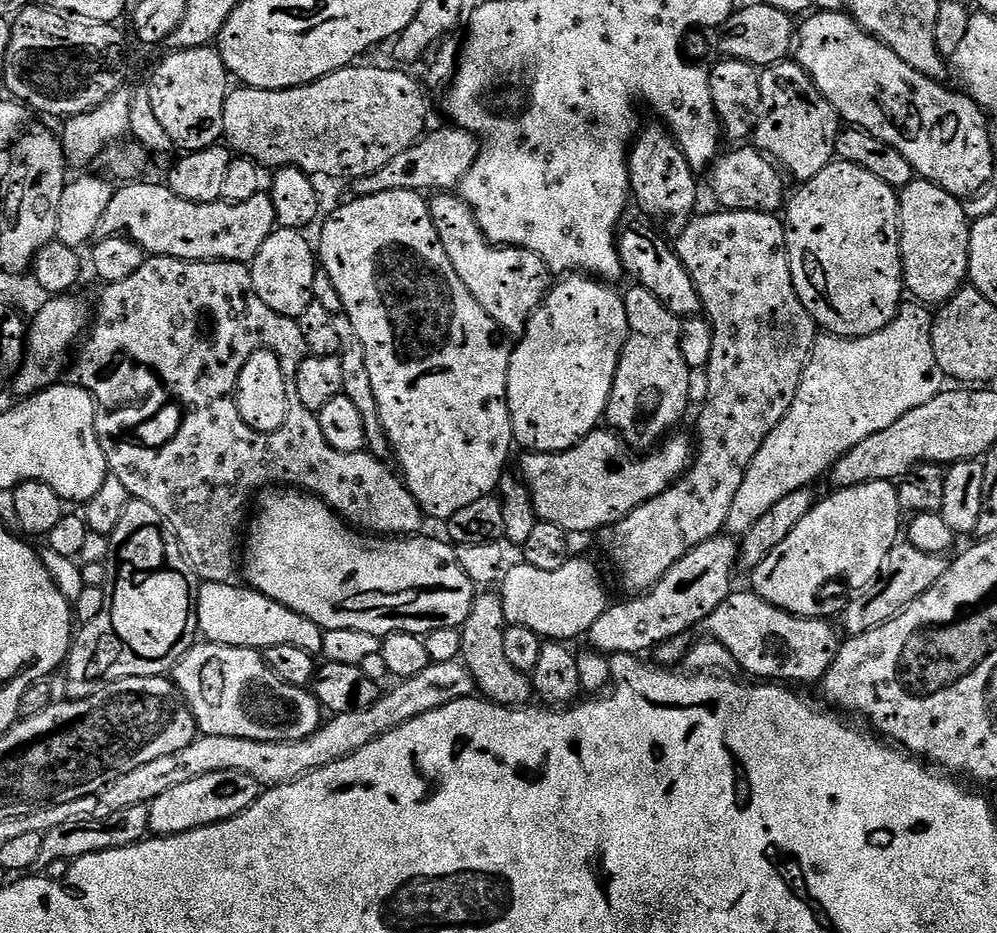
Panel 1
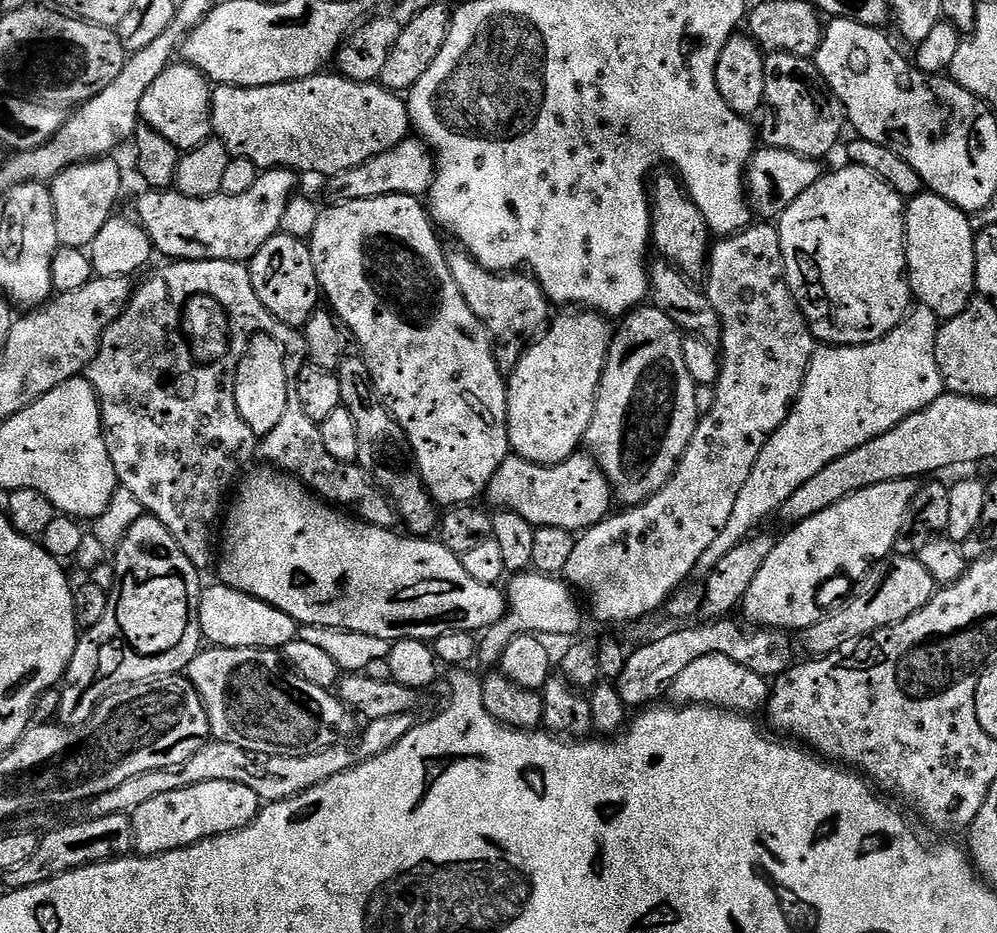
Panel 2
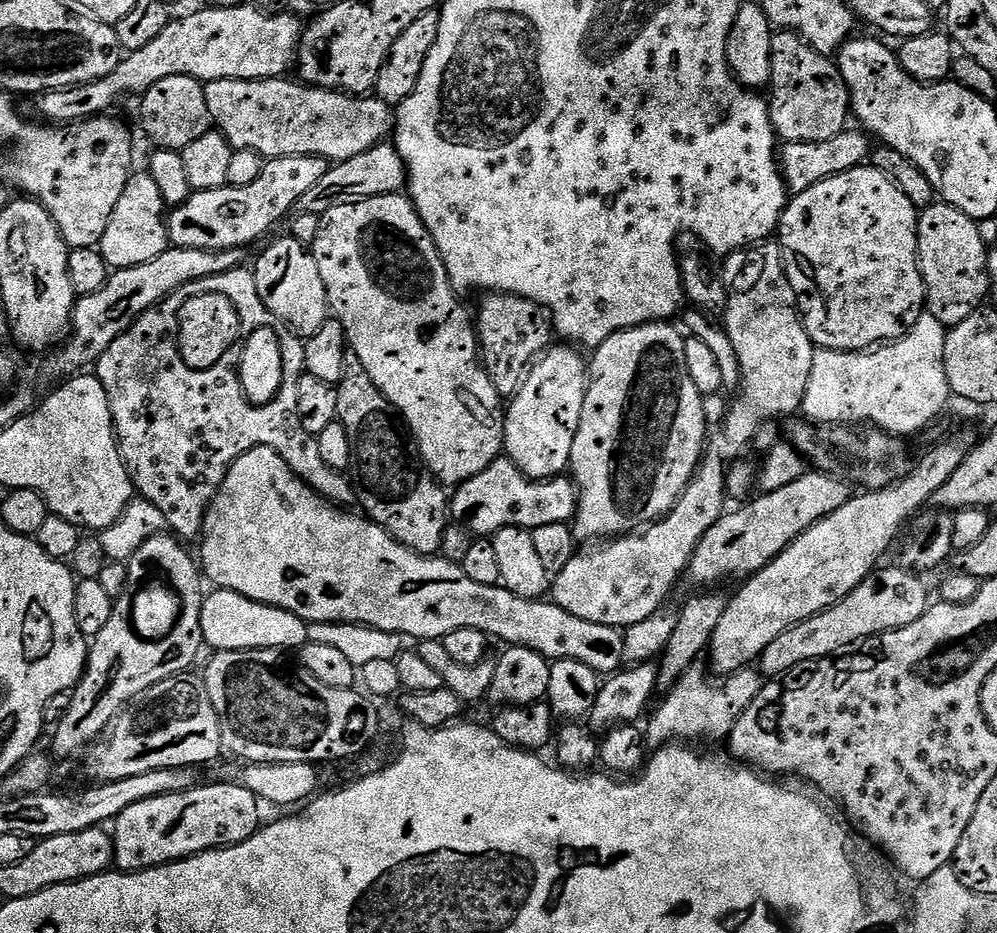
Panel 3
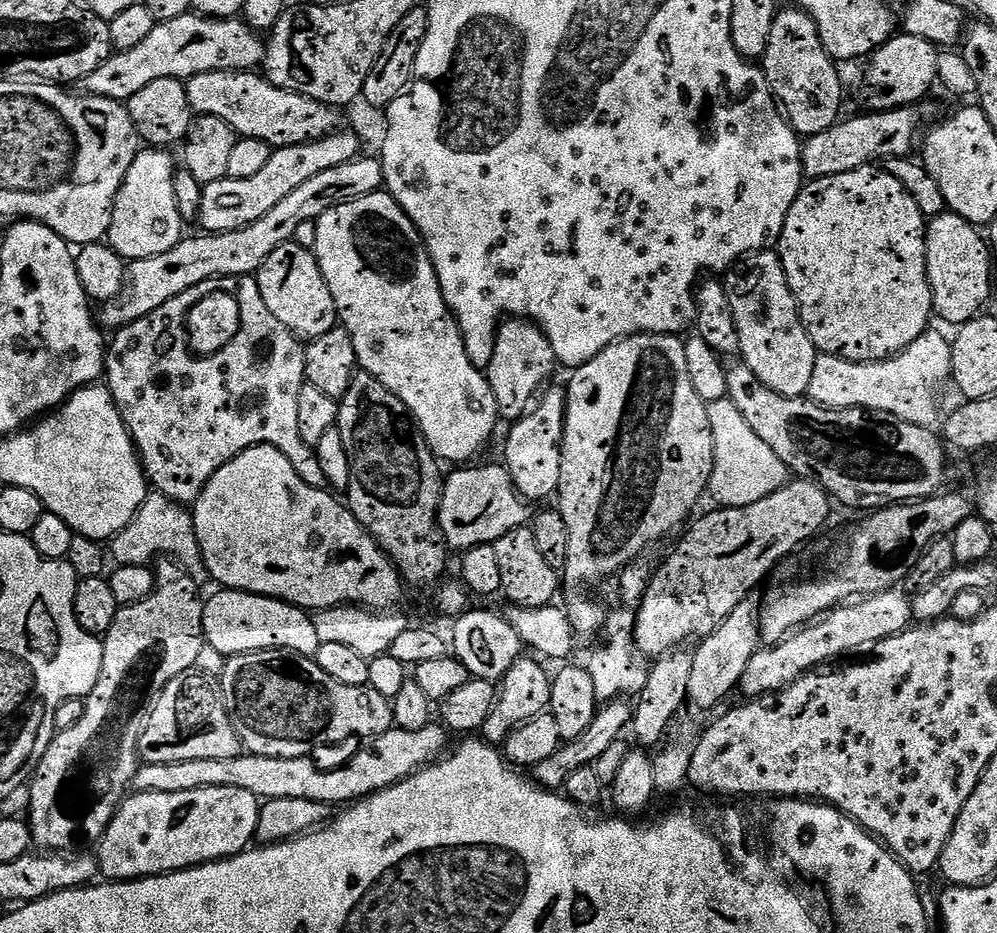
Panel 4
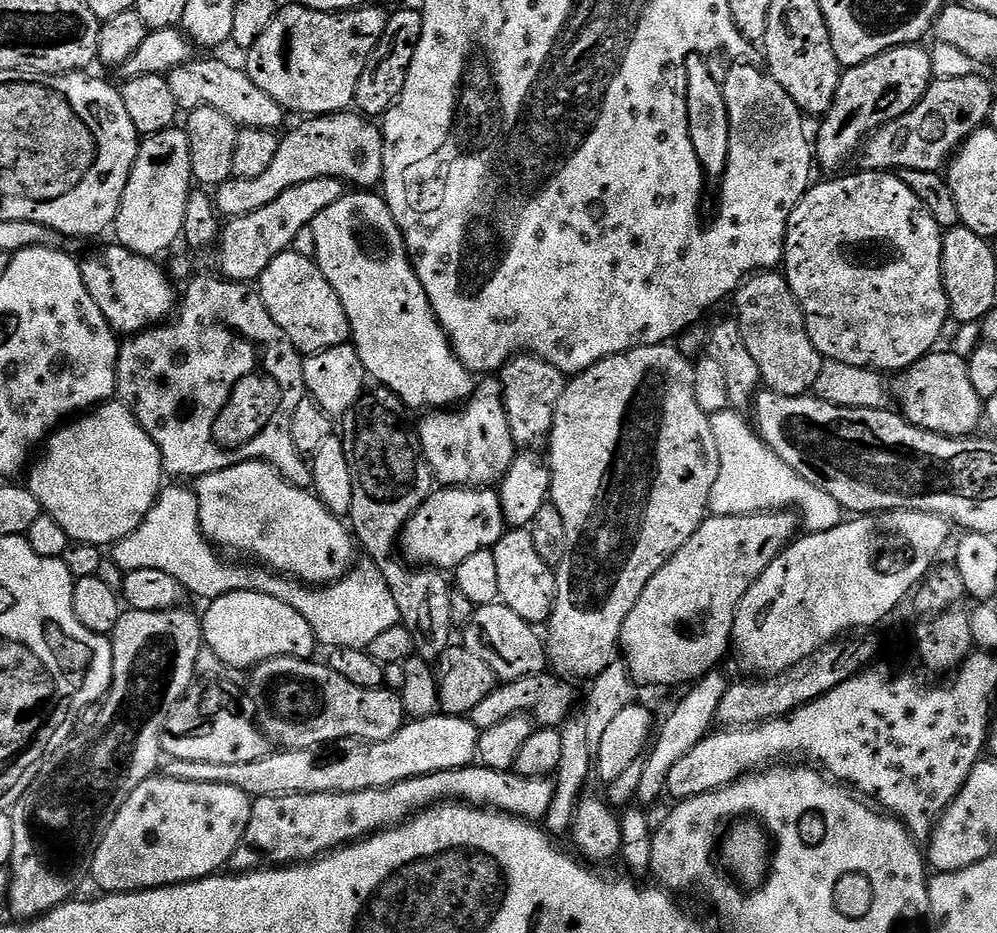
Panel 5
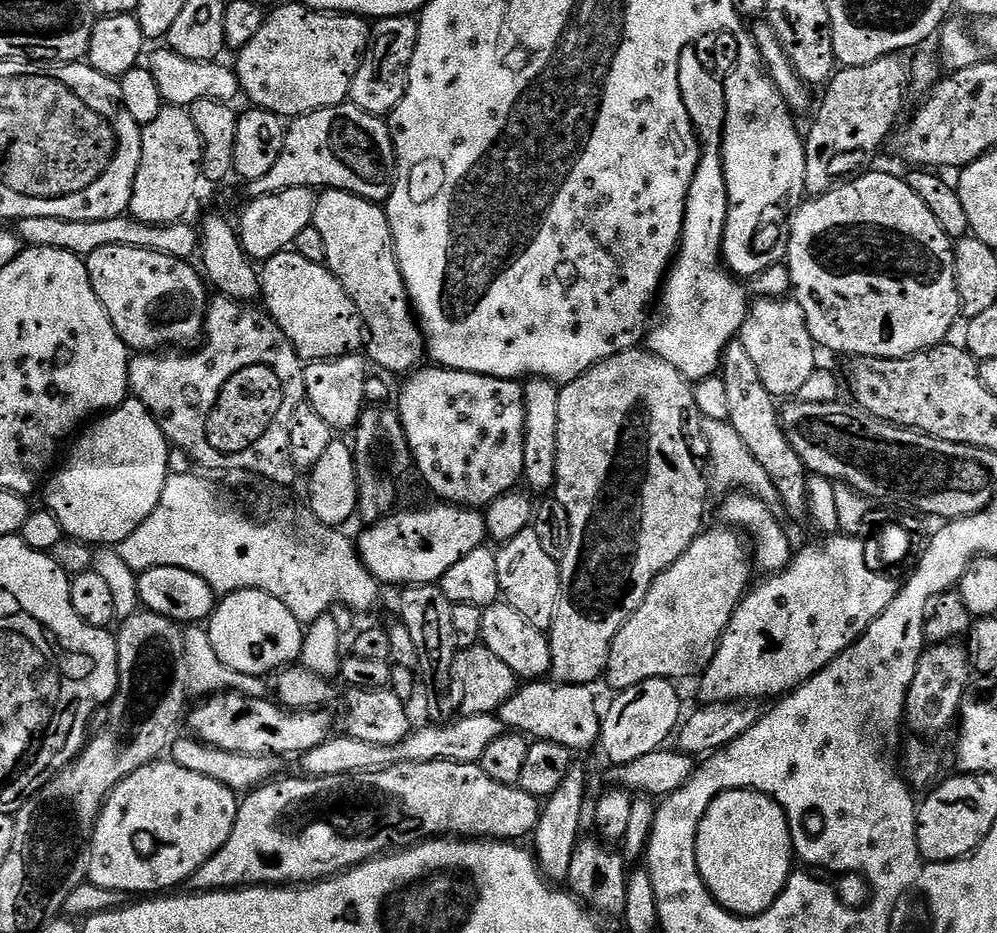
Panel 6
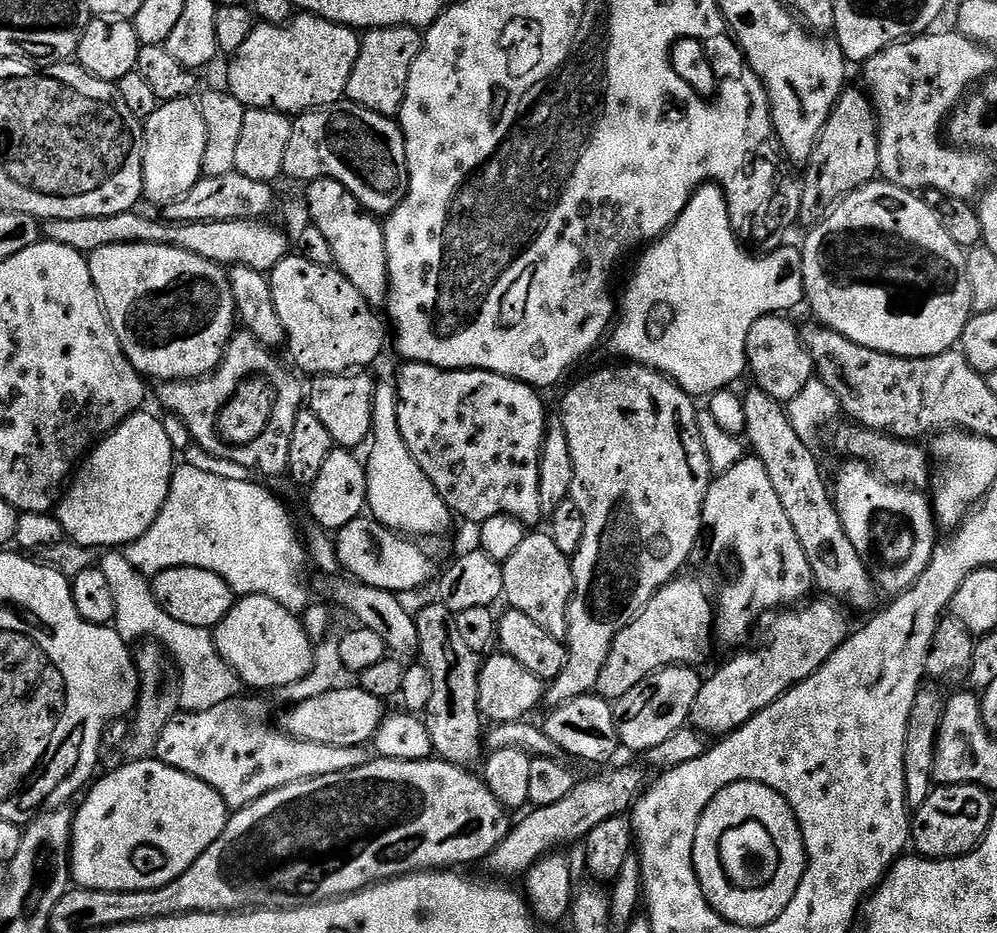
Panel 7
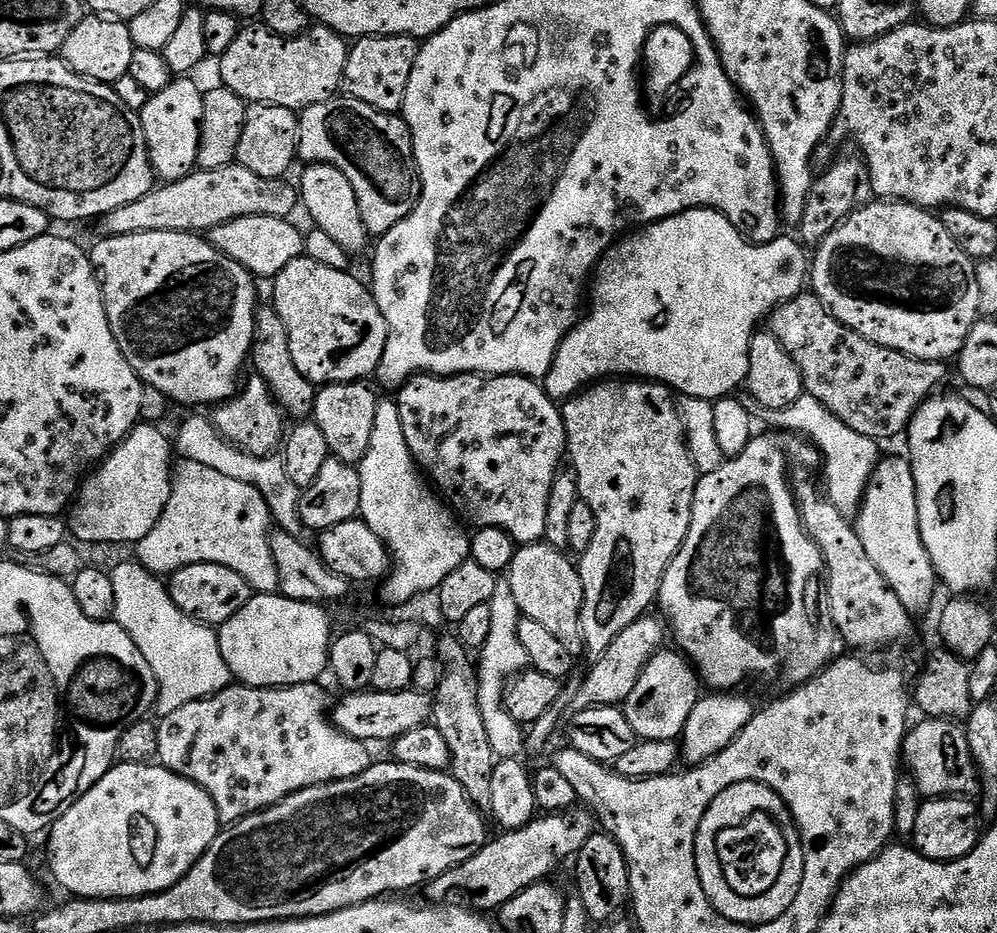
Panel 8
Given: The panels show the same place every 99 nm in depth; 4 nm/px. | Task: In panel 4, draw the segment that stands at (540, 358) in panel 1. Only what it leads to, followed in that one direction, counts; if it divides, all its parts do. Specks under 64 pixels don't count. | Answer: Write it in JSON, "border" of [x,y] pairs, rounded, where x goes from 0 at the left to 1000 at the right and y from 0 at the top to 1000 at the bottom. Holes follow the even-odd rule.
{"border":[[[554,414],[539,428],[533,442],[523,450],[517,451],[510,463],[510,473],[506,476],[505,496],[508,498],[512,512],[516,517],[518,526],[527,537],[546,536],[549,532],[557,533],[562,525],[562,509],[564,508],[564,469],[566,468],[566,441],[570,434],[568,420],[565,415]]]}

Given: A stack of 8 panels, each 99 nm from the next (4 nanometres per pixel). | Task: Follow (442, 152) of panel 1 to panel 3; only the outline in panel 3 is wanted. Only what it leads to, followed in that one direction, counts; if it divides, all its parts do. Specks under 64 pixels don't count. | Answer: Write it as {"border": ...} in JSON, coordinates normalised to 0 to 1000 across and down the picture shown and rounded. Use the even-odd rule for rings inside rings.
{"border":[[[382,152],[355,169],[334,175],[328,186],[309,207],[303,208],[296,226],[310,227],[322,233],[327,225],[335,225],[335,221],[347,221],[367,212],[400,207],[406,197],[407,181],[396,153]]]}

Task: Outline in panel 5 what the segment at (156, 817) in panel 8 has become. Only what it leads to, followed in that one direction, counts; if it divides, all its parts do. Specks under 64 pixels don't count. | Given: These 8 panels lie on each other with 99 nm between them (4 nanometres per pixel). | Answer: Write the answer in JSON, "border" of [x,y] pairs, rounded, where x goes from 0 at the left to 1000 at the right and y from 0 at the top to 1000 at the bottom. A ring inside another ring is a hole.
{"border":[[[155,830],[142,838],[126,855],[106,894],[100,898],[96,914],[92,916],[90,939],[96,942],[99,955],[104,958],[117,956],[143,956],[146,952],[165,952],[169,947],[186,947],[192,943],[205,943],[228,931],[233,924],[239,902],[251,885],[254,854],[239,842],[212,840],[211,838],[183,838],[168,830]]]}

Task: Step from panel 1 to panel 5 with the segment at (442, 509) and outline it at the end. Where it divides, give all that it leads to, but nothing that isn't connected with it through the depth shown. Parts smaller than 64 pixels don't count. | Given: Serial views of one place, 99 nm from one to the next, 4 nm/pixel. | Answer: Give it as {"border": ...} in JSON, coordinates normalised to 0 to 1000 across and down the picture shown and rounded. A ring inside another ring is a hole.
{"border":[[[373,204],[350,205],[339,217],[335,217],[335,221],[327,221],[327,225],[315,234],[313,245],[317,284],[331,307],[335,307],[349,337],[353,349],[351,364],[363,384],[366,400],[372,406],[374,403],[378,413],[391,417],[410,439],[449,439],[464,434],[475,419],[474,400],[457,383],[445,350],[437,344],[431,319],[409,272],[405,248],[399,238],[395,238],[395,229],[391,229],[391,221],[385,215],[384,209]]]}

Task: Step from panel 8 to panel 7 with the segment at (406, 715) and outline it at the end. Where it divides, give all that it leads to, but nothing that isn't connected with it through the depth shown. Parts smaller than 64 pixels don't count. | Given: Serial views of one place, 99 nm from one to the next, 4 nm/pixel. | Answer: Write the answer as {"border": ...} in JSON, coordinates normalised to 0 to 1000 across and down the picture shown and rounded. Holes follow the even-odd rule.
{"border":[[[338,735],[327,744],[319,744],[319,748],[293,755],[290,763],[279,773],[280,779],[295,791],[319,795],[323,800],[359,802],[368,798],[368,793],[369,796],[376,794],[377,783],[387,766],[386,751],[375,748],[375,744],[367,744],[360,735],[345,736]]]}

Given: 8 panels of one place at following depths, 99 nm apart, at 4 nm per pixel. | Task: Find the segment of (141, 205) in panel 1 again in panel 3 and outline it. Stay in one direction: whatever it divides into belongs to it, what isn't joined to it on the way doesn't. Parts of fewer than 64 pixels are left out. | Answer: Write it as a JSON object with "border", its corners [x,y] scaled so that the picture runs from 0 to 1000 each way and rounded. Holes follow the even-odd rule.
{"border":[[[321,167],[272,169],[266,175],[263,186],[251,195],[251,199],[226,199],[219,204],[194,206],[186,219],[176,220],[168,233],[170,258],[179,266],[212,270],[248,267],[249,262],[263,256],[285,230],[288,233],[303,208],[309,207],[328,186],[330,179],[330,173]]]}

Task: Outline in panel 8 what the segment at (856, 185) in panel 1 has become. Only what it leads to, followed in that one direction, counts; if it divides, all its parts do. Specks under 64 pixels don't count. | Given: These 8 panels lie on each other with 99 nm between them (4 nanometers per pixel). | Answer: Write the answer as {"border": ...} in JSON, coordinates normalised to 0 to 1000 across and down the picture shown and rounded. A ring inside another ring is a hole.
{"border":[[[880,213],[878,217],[867,220],[860,227],[855,227],[841,241],[824,260],[817,263],[816,273],[812,279],[812,309],[813,312],[829,328],[831,334],[841,345],[845,345],[853,354],[865,358],[873,367],[881,367],[881,371],[889,371],[893,375],[901,375],[910,382],[922,386],[942,386],[951,388],[951,385],[962,383],[965,371],[973,358],[973,354],[984,342],[981,328],[981,298],[979,283],[963,267],[961,259],[953,255],[953,247],[945,242],[942,230],[936,229],[930,223],[923,223],[920,219],[909,219],[906,214]]]}

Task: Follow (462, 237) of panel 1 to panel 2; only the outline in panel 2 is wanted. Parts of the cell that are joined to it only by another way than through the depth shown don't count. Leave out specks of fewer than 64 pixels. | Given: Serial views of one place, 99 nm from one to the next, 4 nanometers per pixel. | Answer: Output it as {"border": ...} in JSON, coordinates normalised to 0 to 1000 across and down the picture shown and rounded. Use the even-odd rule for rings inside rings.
{"border":[[[450,265],[445,272],[451,285],[451,294],[455,294],[455,302],[459,302],[459,311],[463,311],[463,319],[467,319],[467,328],[475,332],[475,337],[493,359],[497,387],[503,399],[513,401],[522,385],[526,383],[531,369],[541,361],[551,346],[550,316],[546,314],[537,296],[522,289],[509,294],[493,292],[491,288],[484,287],[467,265],[457,265],[459,266]]]}

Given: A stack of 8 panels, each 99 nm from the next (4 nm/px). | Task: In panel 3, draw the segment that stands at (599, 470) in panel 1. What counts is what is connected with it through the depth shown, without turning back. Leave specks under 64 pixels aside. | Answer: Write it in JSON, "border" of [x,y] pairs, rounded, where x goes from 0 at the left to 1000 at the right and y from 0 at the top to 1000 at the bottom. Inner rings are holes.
{"border":[[[509,491],[495,494],[483,508],[465,516],[451,536],[451,553],[477,577],[489,577],[505,566],[535,567],[553,562],[570,562],[580,543],[580,524],[569,509],[553,514],[533,514]]]}

